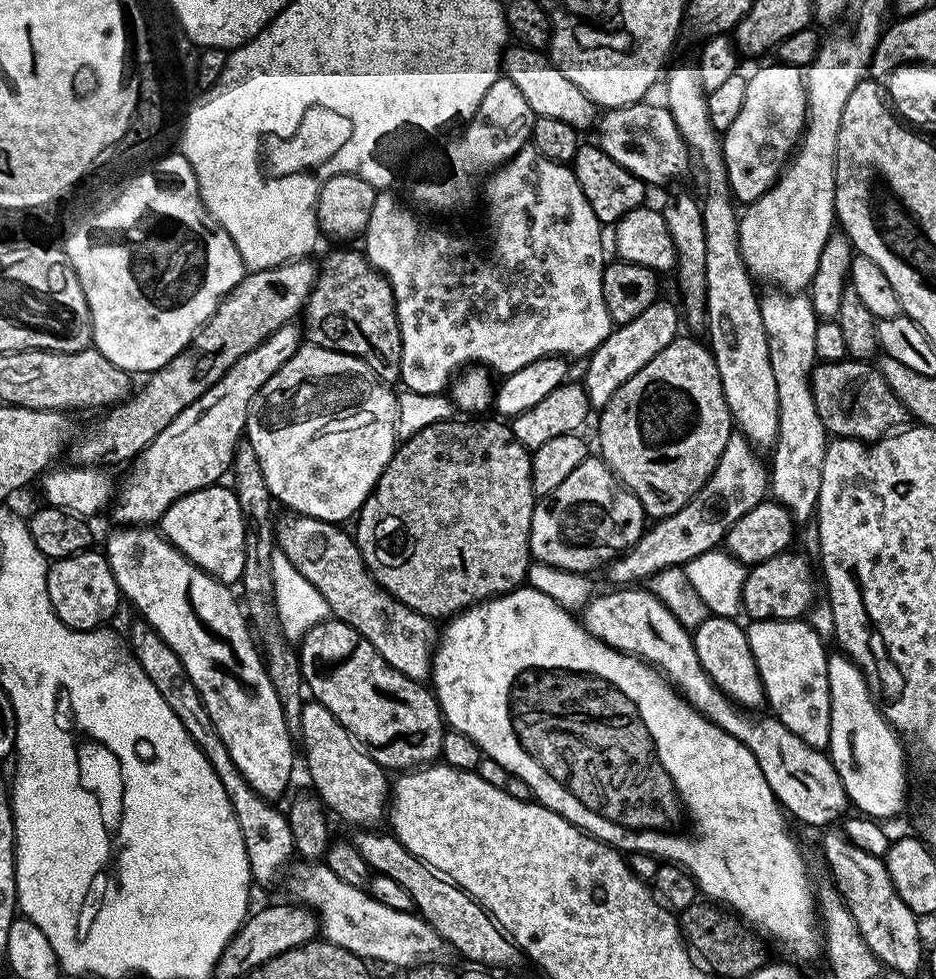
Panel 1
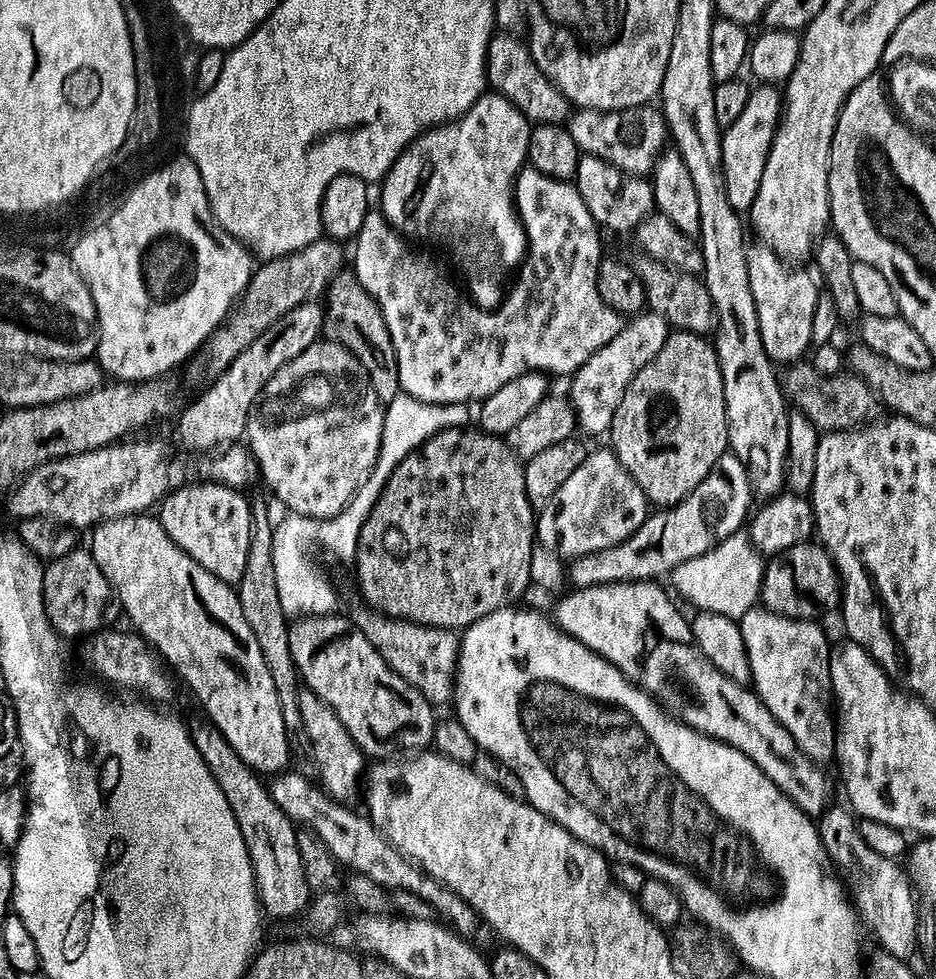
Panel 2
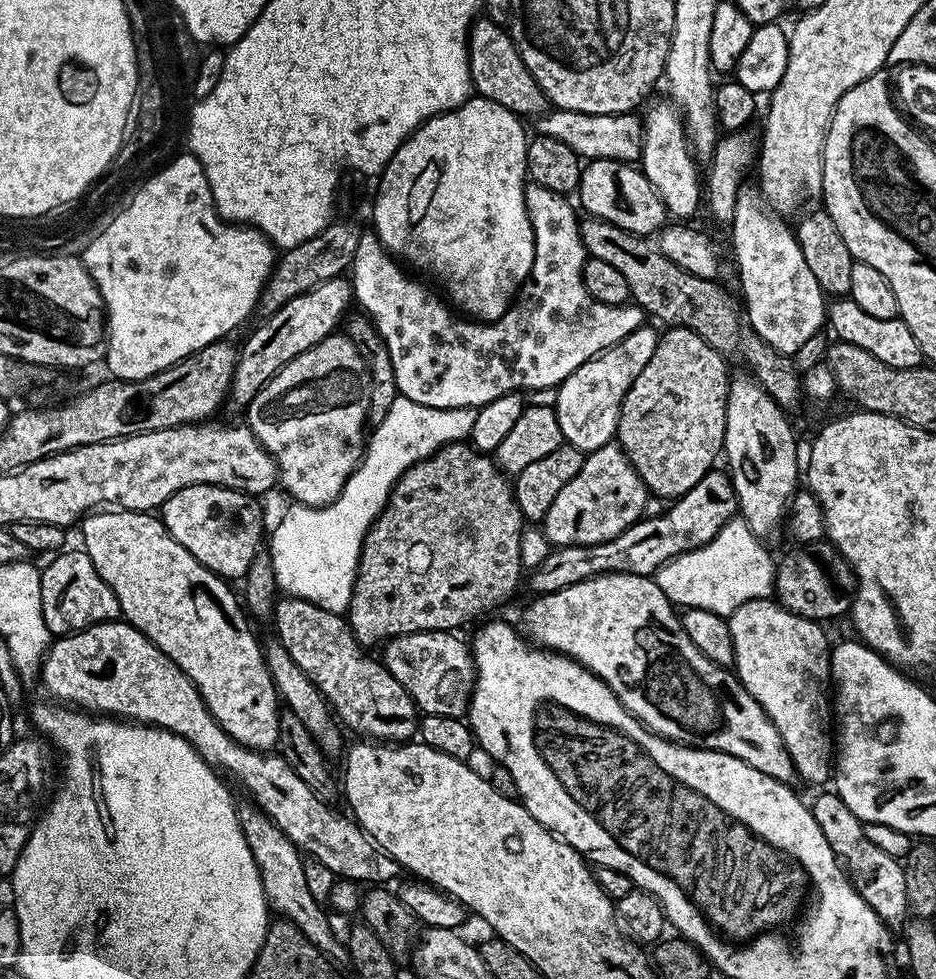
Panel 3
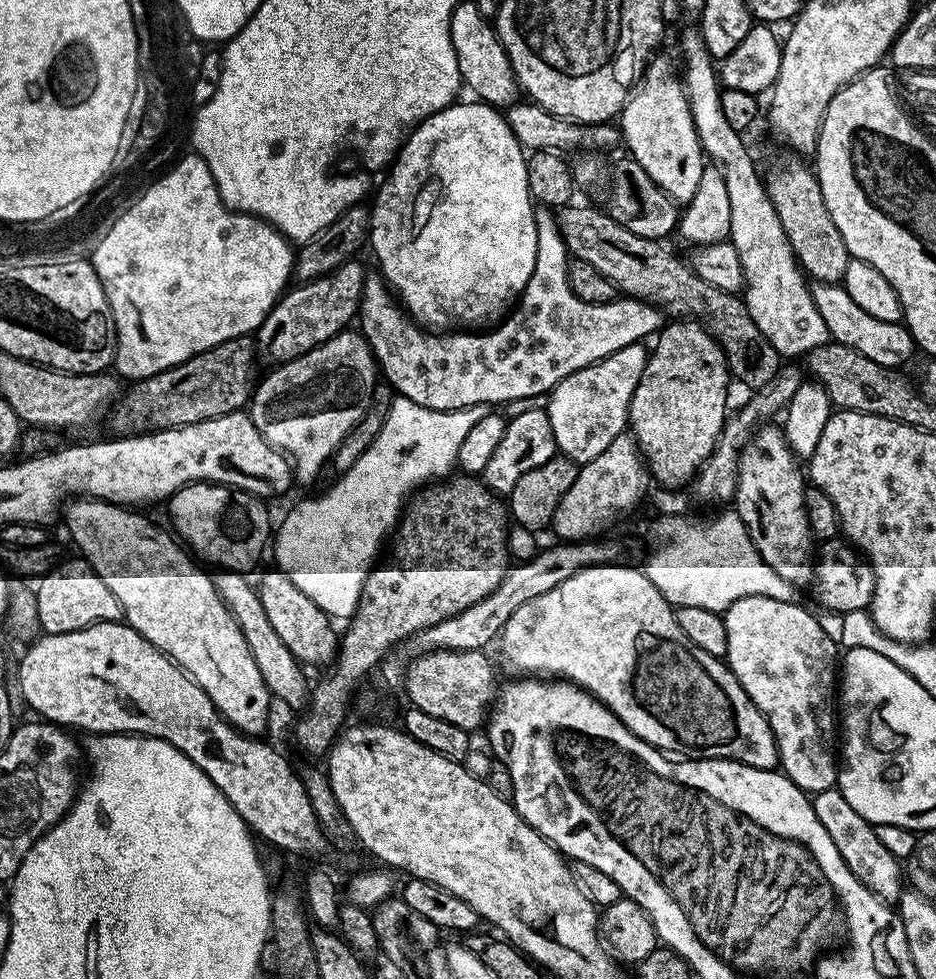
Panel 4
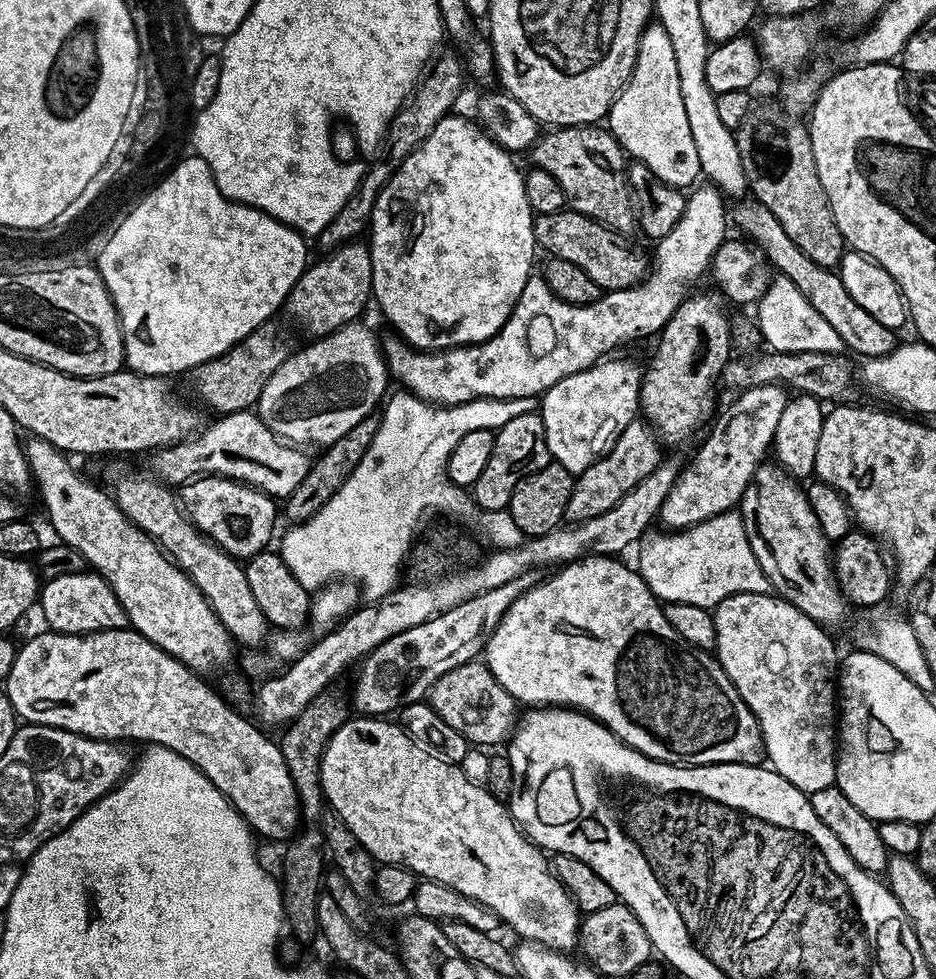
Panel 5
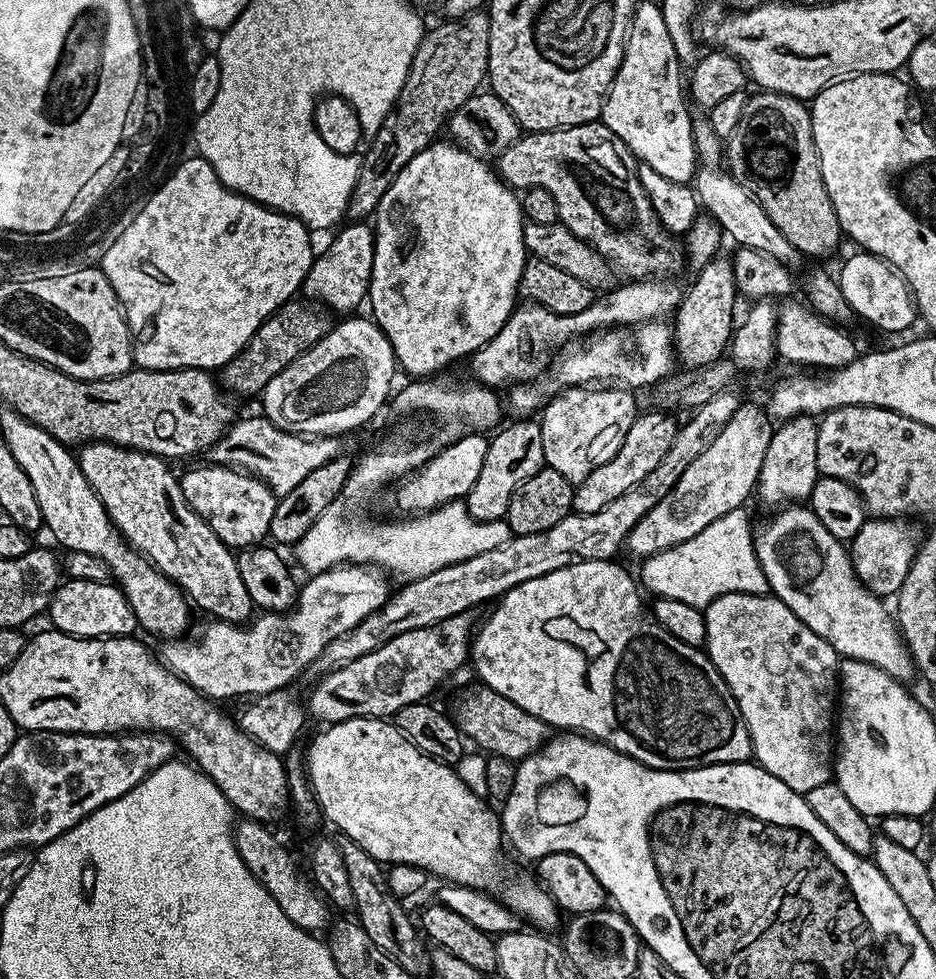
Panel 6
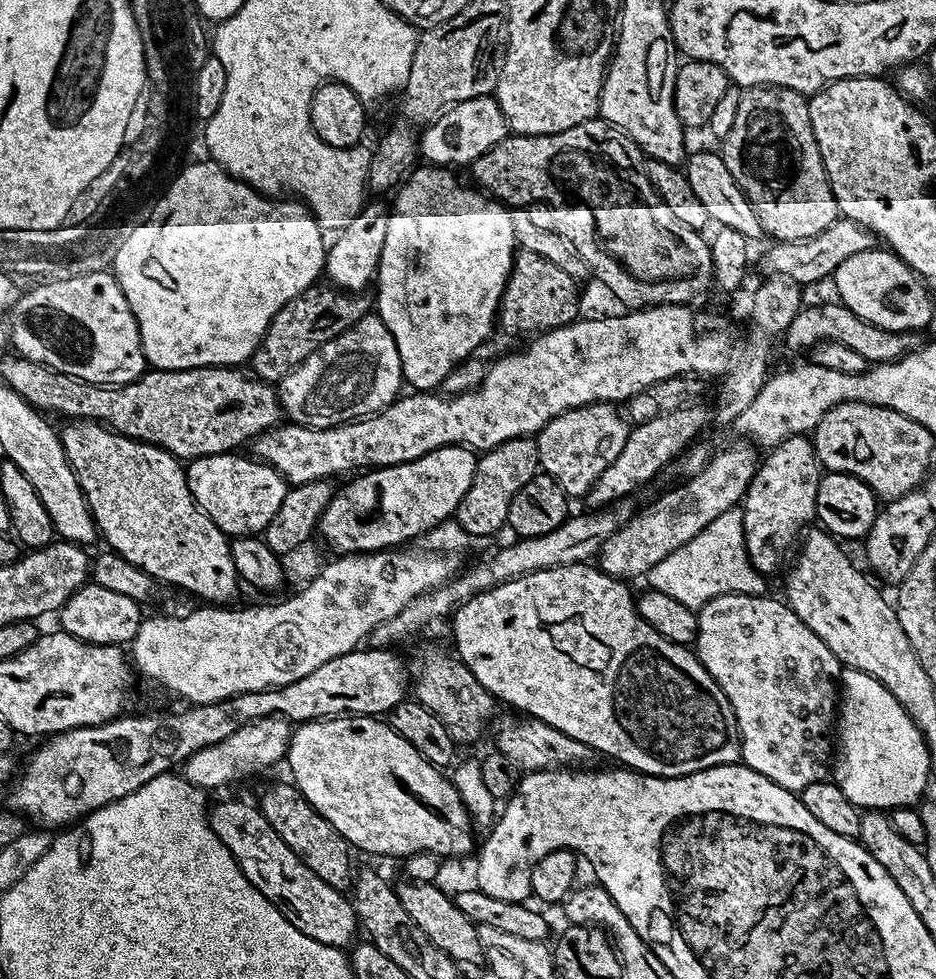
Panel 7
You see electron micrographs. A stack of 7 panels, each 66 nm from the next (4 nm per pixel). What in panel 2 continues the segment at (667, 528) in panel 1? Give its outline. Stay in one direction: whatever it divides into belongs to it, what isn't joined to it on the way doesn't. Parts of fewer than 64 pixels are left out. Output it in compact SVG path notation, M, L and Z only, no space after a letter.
M725 454L720 457L720 463L710 470L710 474L706 474L706 478L694 486L687 498L671 505L667 511L653 511L644 519L642 526L630 534L630 538L618 542L618 546L575 557L566 568L567 583L572 584L573 589L578 589L603 584L659 581L659 576L667 577L684 562L706 554L724 539L741 531L749 519L752 500L752 483L742 462L737 456Z

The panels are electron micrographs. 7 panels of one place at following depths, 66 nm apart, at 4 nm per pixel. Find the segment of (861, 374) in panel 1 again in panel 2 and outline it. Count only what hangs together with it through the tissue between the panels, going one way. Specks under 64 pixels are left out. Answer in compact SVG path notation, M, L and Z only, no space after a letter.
M793 362L783 369L782 387L791 407L801 416L807 416L821 433L855 430L875 421L882 405L876 395L862 382L860 376L841 370L832 376L824 376L808 362Z

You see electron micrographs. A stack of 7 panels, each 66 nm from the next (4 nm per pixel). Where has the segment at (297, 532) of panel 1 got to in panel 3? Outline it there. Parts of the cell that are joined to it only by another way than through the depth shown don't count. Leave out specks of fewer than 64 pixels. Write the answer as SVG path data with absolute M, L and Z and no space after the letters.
M415 632L405 636L396 636L383 645L382 663L389 674L410 694L417 709L425 716L441 716L442 718L461 718L467 713L472 703L472 687L476 684L476 664L472 660L472 650L467 643L459 640L459 635L452 632Z

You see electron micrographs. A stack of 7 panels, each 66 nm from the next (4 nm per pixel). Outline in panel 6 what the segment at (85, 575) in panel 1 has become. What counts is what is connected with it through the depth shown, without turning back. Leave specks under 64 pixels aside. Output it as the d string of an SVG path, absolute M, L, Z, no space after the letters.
M65 579L52 595L52 602L46 609L46 616L52 619L51 627L68 636L80 636L89 640L95 636L130 636L137 631L136 615L124 591L112 582L86 582Z

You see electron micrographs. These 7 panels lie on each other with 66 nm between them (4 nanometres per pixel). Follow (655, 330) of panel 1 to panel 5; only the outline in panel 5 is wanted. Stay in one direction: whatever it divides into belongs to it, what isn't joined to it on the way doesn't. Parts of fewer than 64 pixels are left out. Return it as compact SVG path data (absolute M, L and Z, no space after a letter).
M605 358L593 364L591 368L554 382L554 386L545 390L539 401L538 411L546 426L546 446L550 450L552 460L566 466L566 470L573 474L585 472L595 460L602 459L612 449L622 430L626 430L626 426L630 426L630 422L637 419L640 412L641 365L639 368L632 360L612 359L616 358Z

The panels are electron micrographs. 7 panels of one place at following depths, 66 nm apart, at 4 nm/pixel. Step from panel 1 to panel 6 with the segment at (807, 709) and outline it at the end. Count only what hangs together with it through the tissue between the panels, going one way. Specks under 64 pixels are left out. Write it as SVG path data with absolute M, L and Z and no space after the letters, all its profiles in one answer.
M744 592L722 594L721 597L710 602L708 607L703 609L703 613L706 622L704 643L708 657L712 659L718 674L722 674L726 686L730 686L730 690L738 702L738 710L746 722L750 734L755 763L765 768L770 774L774 774L774 778L786 782L786 786L790 786L790 790L801 794L814 790L814 786L829 783L834 776L834 721L838 716L838 657L836 651L822 638L818 638L818 634L814 634L814 630L810 630L810 626L803 624L794 614L794 610L787 608L781 600L777 600L771 594L752 595Z

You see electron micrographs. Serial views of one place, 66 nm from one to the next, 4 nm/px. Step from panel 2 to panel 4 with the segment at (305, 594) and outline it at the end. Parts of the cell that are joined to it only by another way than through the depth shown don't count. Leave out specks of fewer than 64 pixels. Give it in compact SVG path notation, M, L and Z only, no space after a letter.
M397 395L378 438L374 438L362 458L343 472L340 481L325 496L302 501L281 524L279 521L274 536L279 571L286 573L290 582L324 612L355 612L364 581L373 567L376 547L401 519L406 504L404 496L411 497L421 486L453 471L452 464L454 468L466 434L485 414L482 404L443 412L418 406L418 402Z

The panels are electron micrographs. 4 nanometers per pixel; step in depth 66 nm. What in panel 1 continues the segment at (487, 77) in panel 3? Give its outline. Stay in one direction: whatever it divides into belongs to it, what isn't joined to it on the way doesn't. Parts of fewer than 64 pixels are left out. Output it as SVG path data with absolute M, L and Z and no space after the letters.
M509 46L504 49L502 61L503 79L514 82L518 86L522 98L526 98L533 116L542 118L562 118L562 122L570 122L577 130L591 129L598 120L598 105L592 101L574 82L552 65L543 51L523 46Z

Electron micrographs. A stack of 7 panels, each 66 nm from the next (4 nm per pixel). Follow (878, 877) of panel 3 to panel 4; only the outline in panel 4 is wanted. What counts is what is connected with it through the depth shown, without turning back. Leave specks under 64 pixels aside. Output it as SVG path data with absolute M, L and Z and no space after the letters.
M839 787L830 790L822 790L811 797L814 814L818 814L818 822L826 829L826 834L834 840L834 846L838 846L838 854L846 866L850 866L850 874L862 882L872 893L885 902L896 902L900 899L902 891L902 864L897 860L882 841L878 838L876 829L850 802L846 802L844 795L840 793Z

